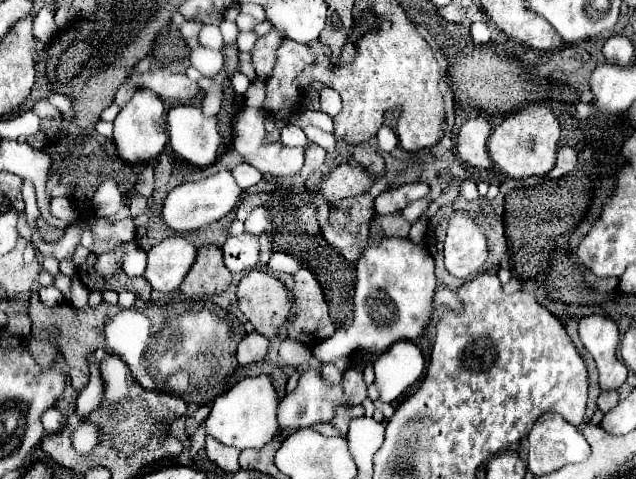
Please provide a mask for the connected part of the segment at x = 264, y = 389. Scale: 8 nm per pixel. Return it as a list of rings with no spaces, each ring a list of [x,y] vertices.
[[[269,375],[245,377],[219,399],[213,401],[211,413],[205,419],[207,435],[215,437],[219,443],[237,447],[237,449],[261,449],[265,447],[281,429],[277,423],[279,397],[271,383]]]

